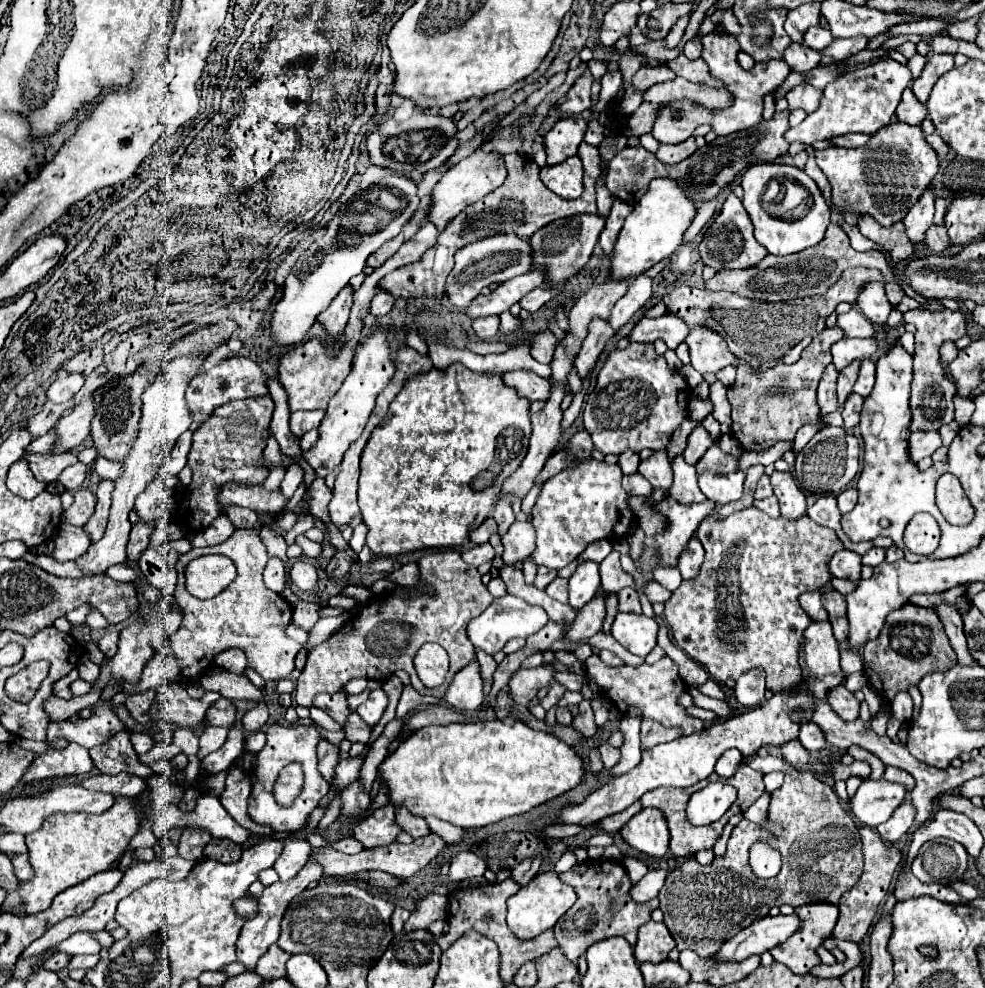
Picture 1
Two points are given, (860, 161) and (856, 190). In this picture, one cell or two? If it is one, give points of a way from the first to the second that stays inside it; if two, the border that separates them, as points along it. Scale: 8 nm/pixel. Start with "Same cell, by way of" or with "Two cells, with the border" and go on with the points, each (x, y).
Same cell, by way of (857, 176)

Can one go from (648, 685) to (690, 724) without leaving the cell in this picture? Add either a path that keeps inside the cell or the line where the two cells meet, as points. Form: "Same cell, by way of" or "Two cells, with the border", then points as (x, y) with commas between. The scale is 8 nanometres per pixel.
Same cell, by way of (649, 698)

